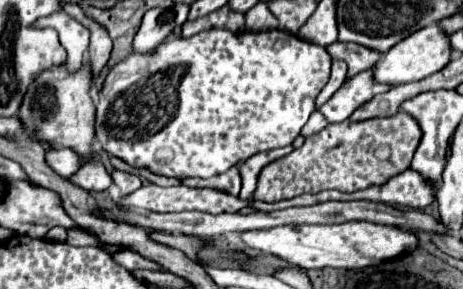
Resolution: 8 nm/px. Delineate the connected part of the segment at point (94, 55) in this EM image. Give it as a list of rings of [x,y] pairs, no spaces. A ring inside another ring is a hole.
[[[84,17],[82,21],[84,27],[90,29],[90,47],[88,47],[88,59],[90,59],[90,65],[94,67],[94,75],[100,73],[100,69],[108,63],[108,57],[110,57],[110,51],[112,51],[112,41],[108,37],[108,33],[104,31],[104,27],[98,27],[94,25],[90,19]]]

